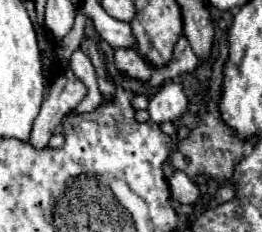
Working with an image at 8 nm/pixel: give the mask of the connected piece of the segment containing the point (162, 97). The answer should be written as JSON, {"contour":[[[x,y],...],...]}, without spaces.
{"contour":[[[168,83],[150,99],[148,113],[150,119],[158,125],[174,121],[188,111],[188,99],[180,87],[180,83]]]}

